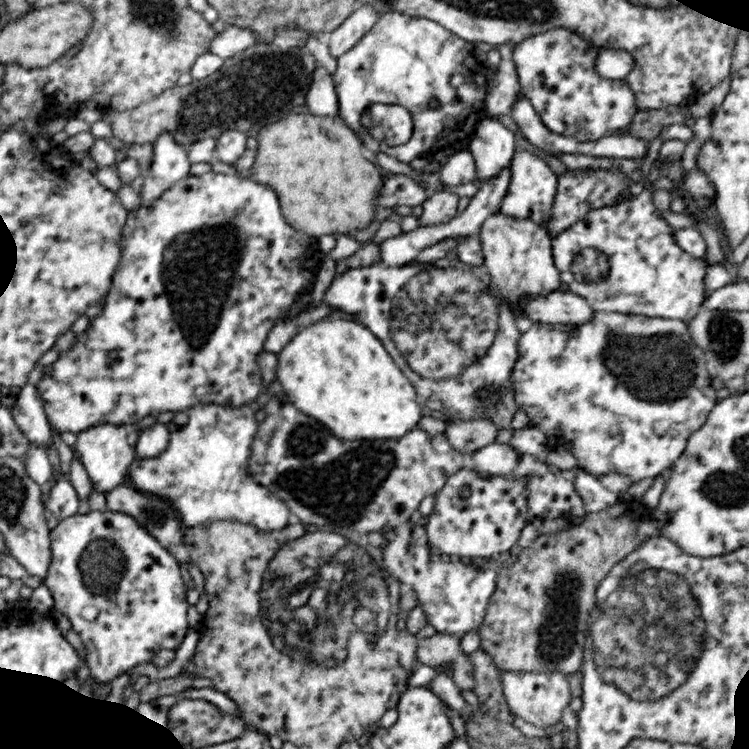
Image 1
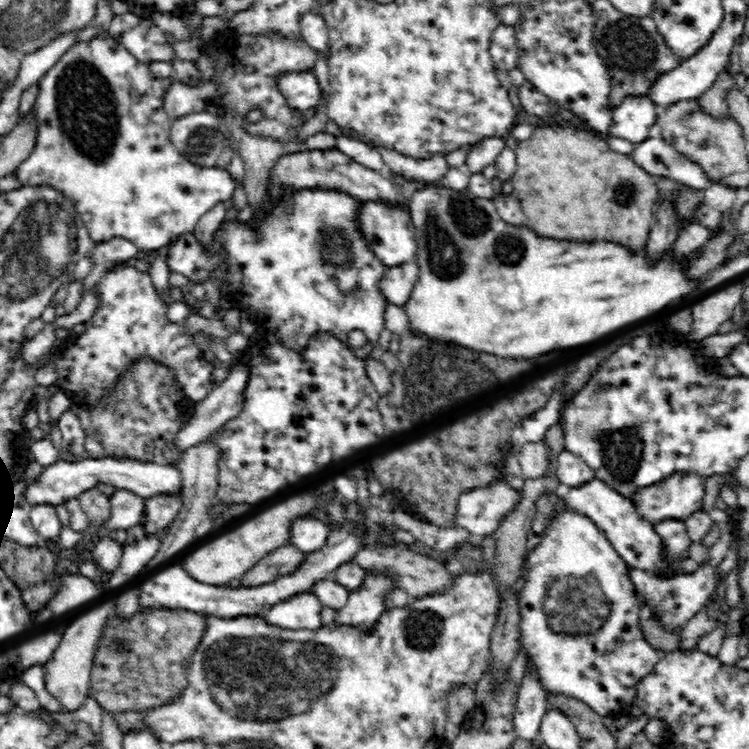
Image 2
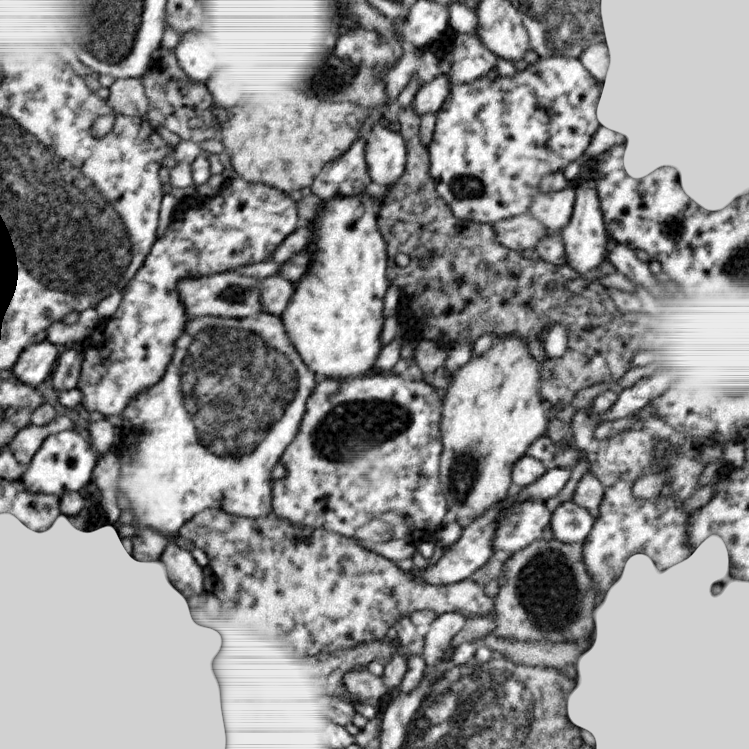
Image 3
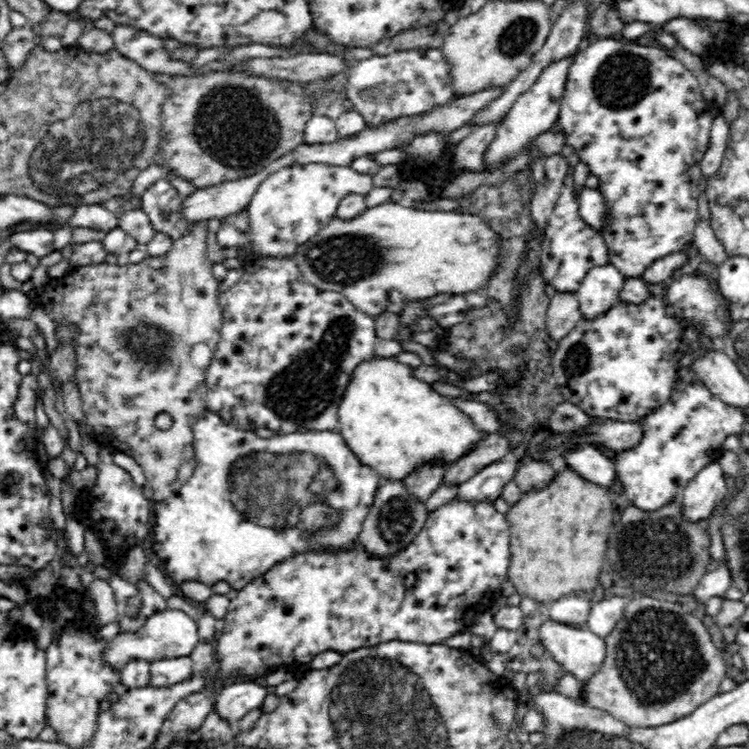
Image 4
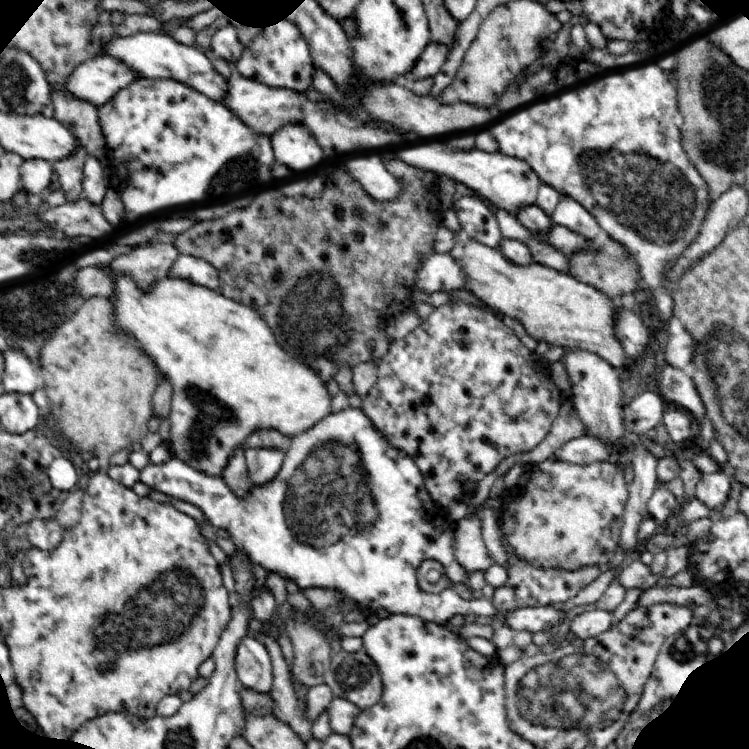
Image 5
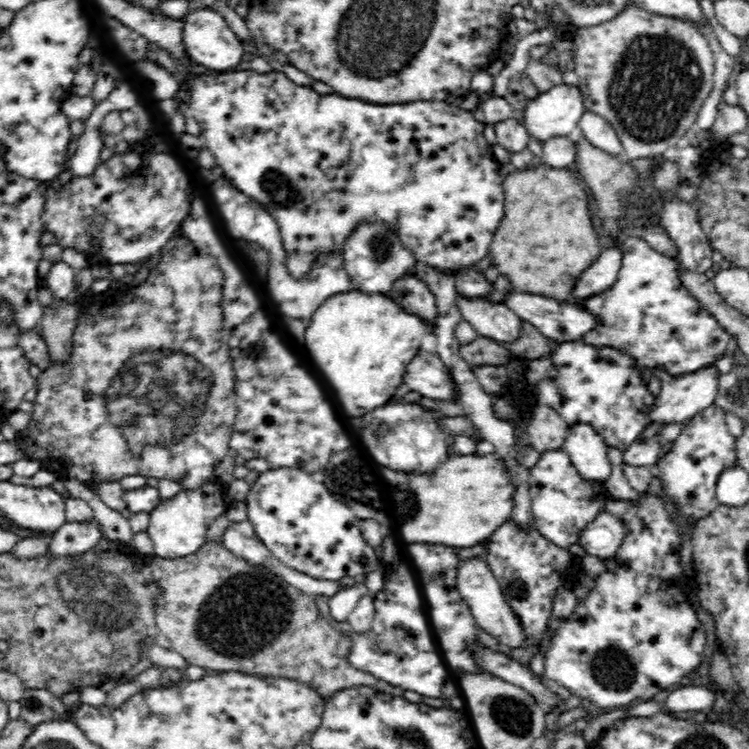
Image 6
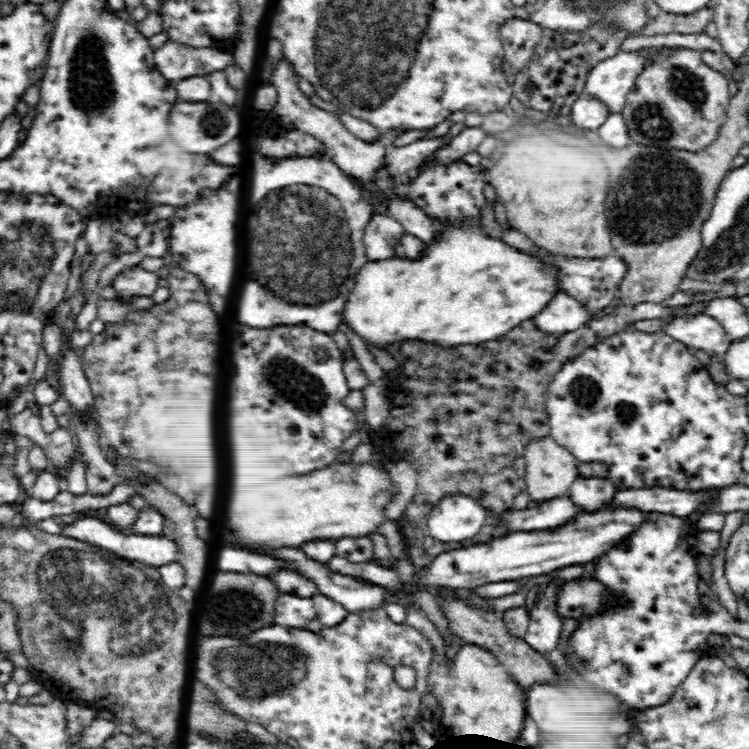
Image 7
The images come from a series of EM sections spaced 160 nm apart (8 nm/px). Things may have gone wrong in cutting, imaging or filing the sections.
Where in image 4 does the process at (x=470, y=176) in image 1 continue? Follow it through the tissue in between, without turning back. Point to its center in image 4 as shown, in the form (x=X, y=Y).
(x=602, y=287)

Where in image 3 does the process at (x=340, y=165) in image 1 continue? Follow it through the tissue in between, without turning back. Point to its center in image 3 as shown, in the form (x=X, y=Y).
(x=281, y=136)

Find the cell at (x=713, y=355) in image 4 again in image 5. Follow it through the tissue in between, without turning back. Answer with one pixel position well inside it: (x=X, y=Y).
(x=28, y=136)

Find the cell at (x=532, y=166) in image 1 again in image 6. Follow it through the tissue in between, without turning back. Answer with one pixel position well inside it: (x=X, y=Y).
(x=562, y=502)

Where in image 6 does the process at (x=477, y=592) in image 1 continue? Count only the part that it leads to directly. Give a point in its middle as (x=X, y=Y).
(x=177, y=526)

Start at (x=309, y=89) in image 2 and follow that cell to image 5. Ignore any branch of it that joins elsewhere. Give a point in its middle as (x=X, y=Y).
(x=253, y=668)

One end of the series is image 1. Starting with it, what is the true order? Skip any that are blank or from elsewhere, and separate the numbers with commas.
1, 6, 4, 3, 7, 5, 2

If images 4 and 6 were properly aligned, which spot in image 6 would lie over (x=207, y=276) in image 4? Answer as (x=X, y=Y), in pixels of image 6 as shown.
(x=219, y=466)

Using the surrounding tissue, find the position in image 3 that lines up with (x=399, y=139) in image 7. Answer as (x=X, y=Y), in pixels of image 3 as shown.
(x=174, y=248)

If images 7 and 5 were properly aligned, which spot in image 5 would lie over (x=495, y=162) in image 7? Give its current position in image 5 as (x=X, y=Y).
(x=134, y=441)

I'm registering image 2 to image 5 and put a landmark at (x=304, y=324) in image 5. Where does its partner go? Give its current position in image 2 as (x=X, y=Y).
(x=463, y=388)

